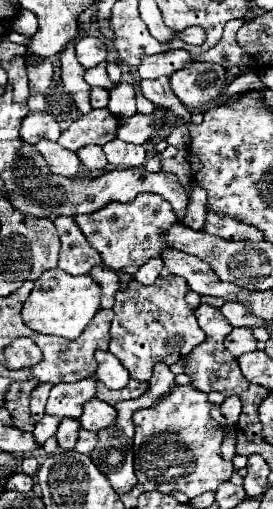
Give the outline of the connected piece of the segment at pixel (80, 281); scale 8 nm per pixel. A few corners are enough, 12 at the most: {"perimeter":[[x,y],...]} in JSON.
{"perimeter":[[43,272],[23,324],[75,340],[99,310],[91,276]]}

